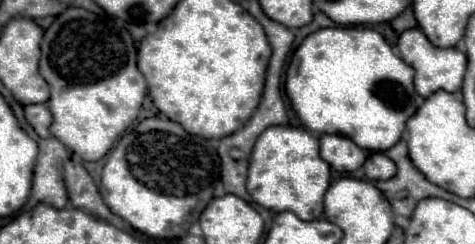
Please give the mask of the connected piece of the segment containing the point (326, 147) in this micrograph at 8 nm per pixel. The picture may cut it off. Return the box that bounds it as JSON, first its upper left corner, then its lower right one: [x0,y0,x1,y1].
[320,136,368,172]

